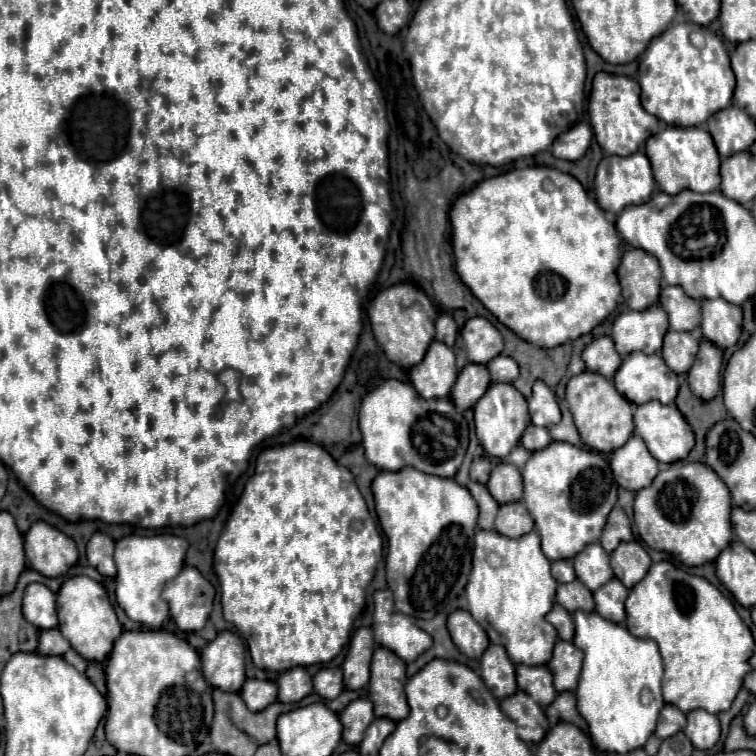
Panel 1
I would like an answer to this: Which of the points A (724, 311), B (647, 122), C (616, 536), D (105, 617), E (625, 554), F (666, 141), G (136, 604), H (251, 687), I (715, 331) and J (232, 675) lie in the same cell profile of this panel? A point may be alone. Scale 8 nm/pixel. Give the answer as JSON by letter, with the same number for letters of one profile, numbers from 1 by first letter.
{"A":1,"B":2,"C":3,"D":4,"E":5,"F":6,"G":7,"H":8,"I":1,"J":9}

